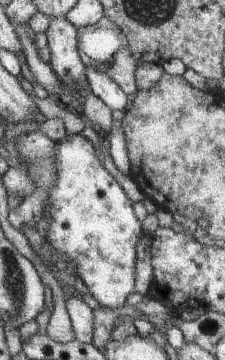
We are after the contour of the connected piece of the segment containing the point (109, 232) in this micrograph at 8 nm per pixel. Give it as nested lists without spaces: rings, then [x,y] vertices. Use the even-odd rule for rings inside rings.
[[[76,134],[56,142],[56,169],[58,179],[45,200],[45,215],[50,219],[47,240],[51,247],[62,253],[68,262],[76,265],[76,272],[89,293],[103,306],[116,309],[135,293],[138,241],[146,233],[134,213],[134,202],[128,199],[122,185],[104,167],[92,141]]]

